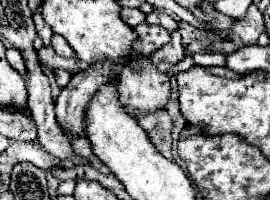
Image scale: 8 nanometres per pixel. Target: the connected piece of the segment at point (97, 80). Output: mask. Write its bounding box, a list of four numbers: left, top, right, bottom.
[55,63,115,137]

